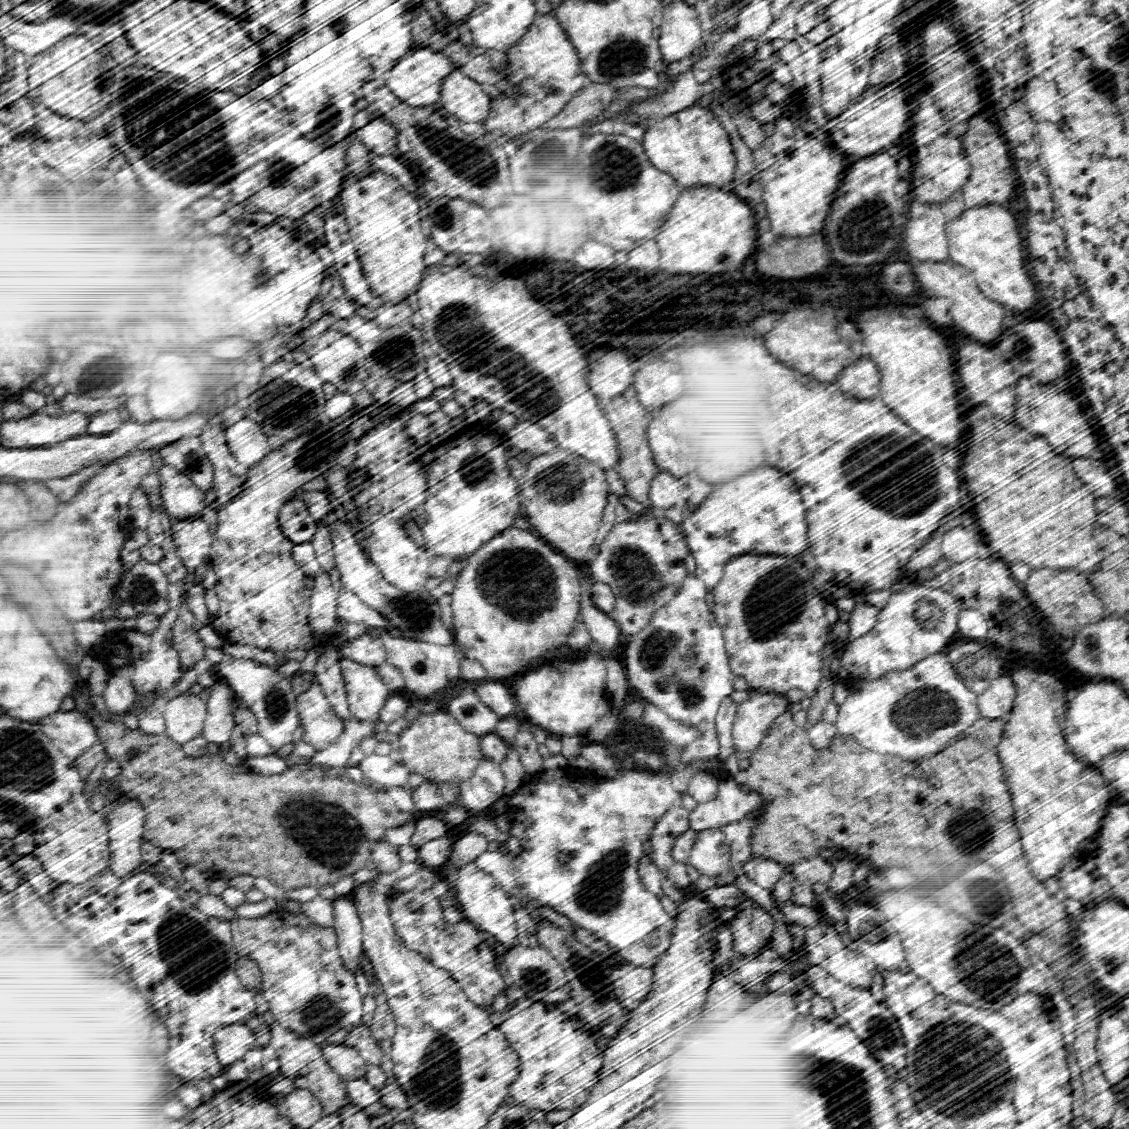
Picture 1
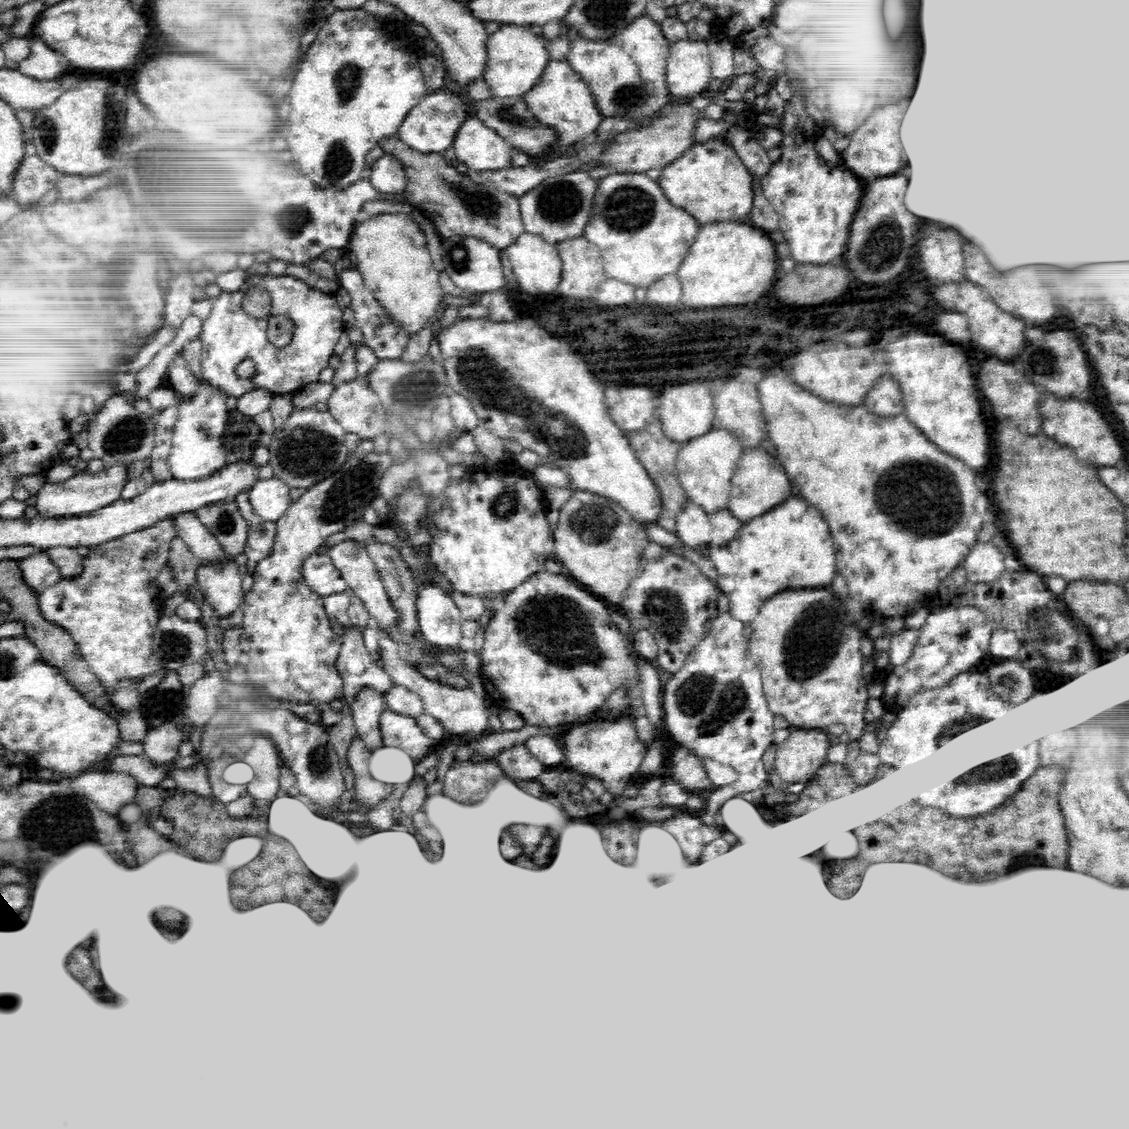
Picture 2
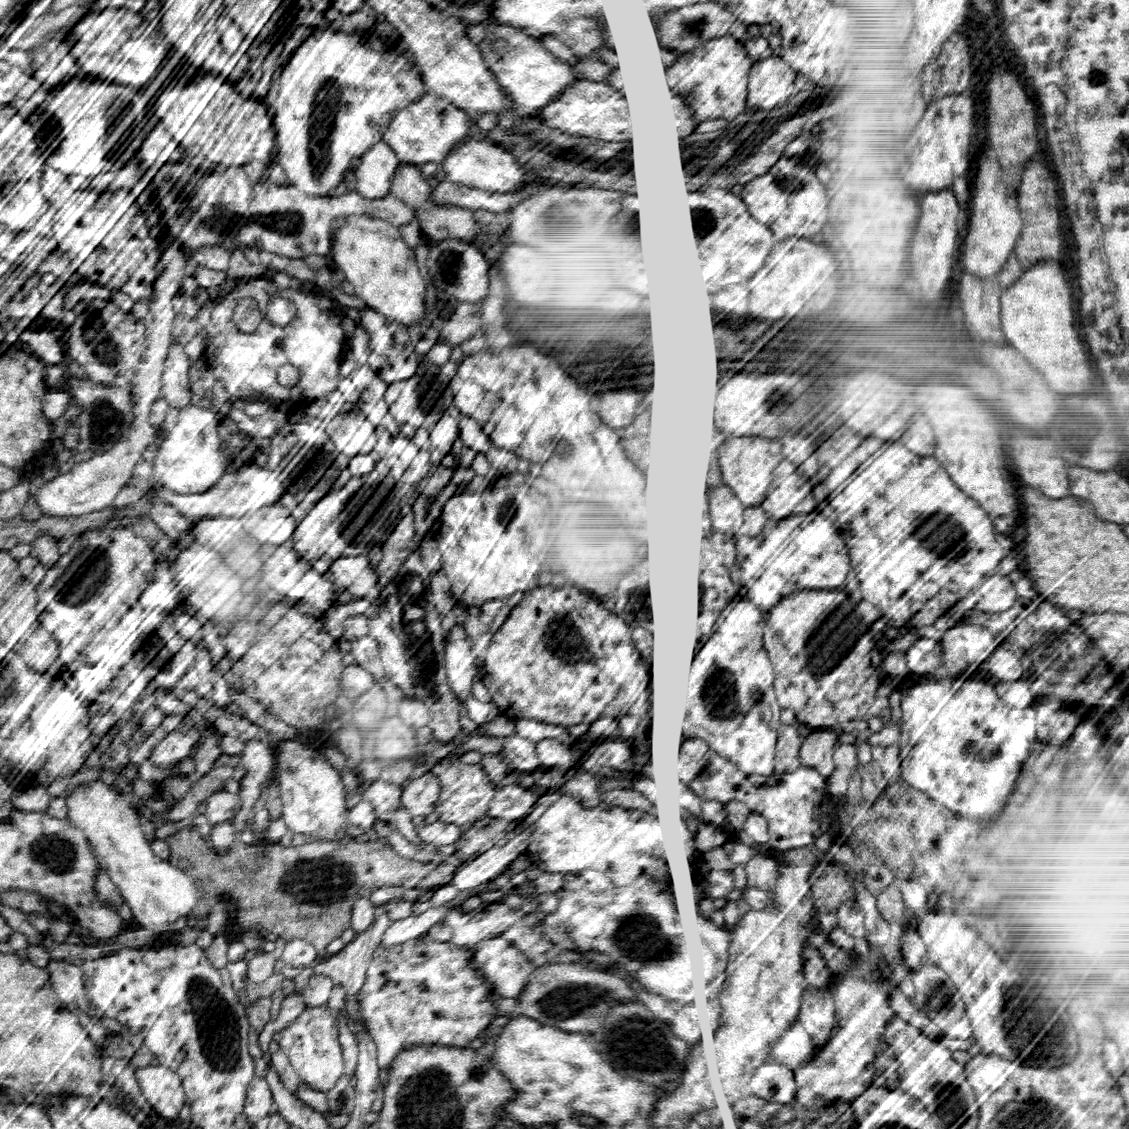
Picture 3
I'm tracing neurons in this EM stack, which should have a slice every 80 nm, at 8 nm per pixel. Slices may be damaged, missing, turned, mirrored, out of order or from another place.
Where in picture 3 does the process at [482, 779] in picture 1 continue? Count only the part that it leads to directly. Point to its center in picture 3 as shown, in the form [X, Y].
[511, 801]

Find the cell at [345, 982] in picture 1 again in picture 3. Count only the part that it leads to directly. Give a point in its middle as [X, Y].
[315, 1049]

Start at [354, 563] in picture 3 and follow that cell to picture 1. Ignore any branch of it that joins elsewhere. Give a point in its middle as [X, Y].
[418, 616]

